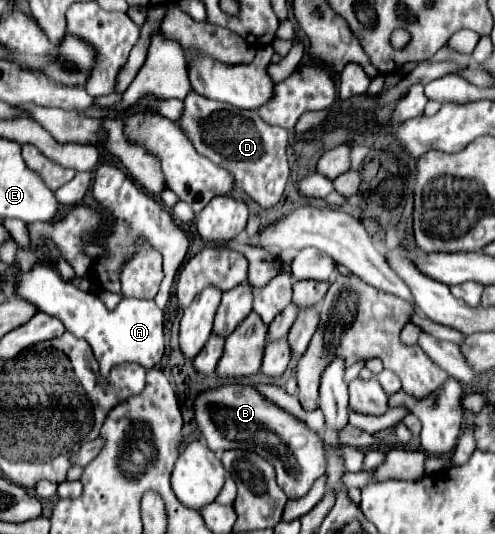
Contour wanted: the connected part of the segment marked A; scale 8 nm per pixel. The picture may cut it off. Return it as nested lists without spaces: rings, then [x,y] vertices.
[[[42,266],[34,268],[30,274],[26,274],[26,278],[22,278],[22,282],[18,282],[18,296],[38,306],[40,312],[58,316],[68,332],[86,340],[92,346],[100,368],[104,370],[110,370],[122,362],[138,362],[150,370],[162,358],[160,340],[164,338],[164,316],[152,300],[124,298],[114,310],[108,310],[96,294],[64,282],[56,270]]]

